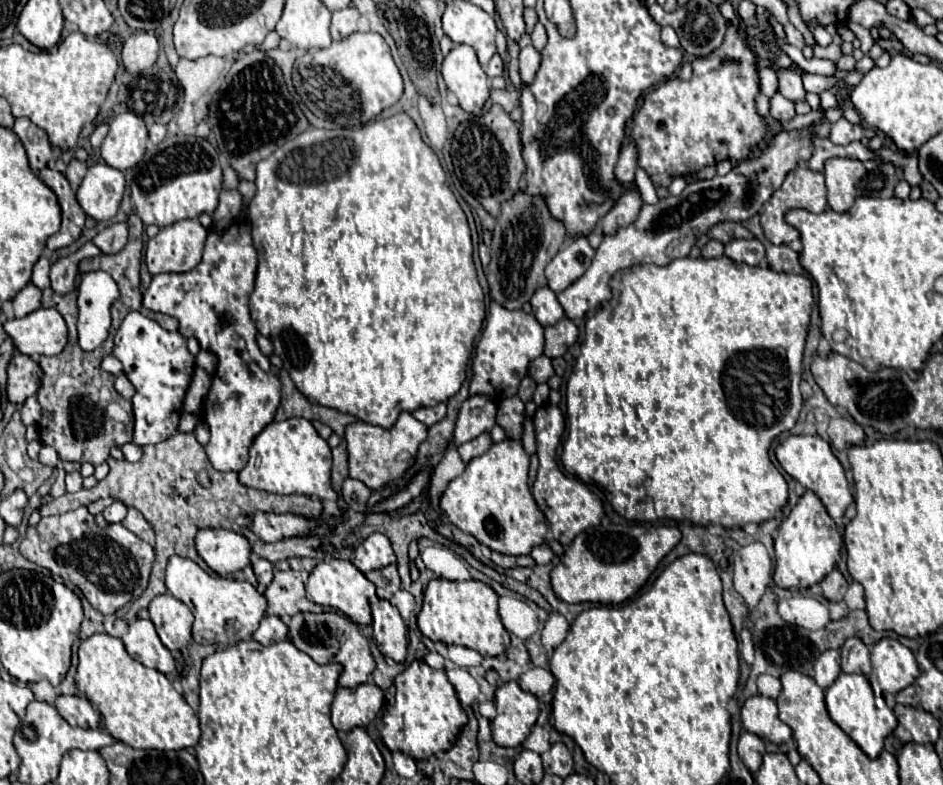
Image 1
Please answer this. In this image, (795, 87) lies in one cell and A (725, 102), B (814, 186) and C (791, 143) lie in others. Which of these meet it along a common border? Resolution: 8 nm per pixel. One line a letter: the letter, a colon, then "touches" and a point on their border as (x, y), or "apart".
A: apart
B: apart
C: apart

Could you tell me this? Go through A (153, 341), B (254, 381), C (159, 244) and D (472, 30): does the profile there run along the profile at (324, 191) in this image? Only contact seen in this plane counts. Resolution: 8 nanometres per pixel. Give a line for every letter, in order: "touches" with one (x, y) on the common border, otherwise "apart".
A: apart
B: touches (255, 275)
C: apart
D: apart

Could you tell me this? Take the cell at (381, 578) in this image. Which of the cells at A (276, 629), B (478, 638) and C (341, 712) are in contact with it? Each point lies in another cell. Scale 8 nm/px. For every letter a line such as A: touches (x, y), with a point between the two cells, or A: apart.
A: apart
B: apart
C: apart

